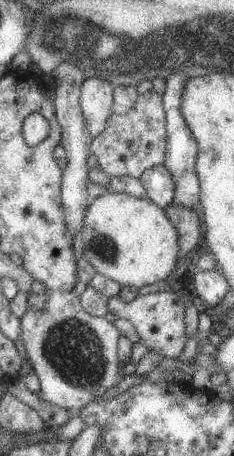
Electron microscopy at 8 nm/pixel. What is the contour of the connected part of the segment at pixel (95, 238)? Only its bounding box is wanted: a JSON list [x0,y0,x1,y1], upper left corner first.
[82,191,180,287]

